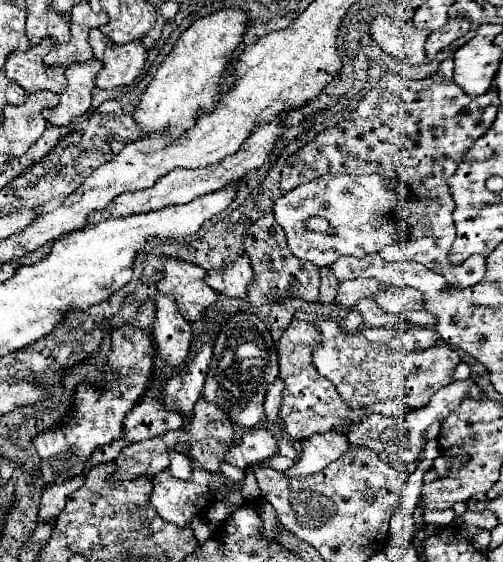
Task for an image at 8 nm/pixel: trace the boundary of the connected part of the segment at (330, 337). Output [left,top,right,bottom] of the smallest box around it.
[312,320,460,408]

